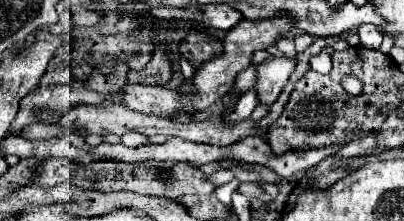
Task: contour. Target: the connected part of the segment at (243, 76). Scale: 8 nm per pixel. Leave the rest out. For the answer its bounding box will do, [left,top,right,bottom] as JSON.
[235,65,257,93]

